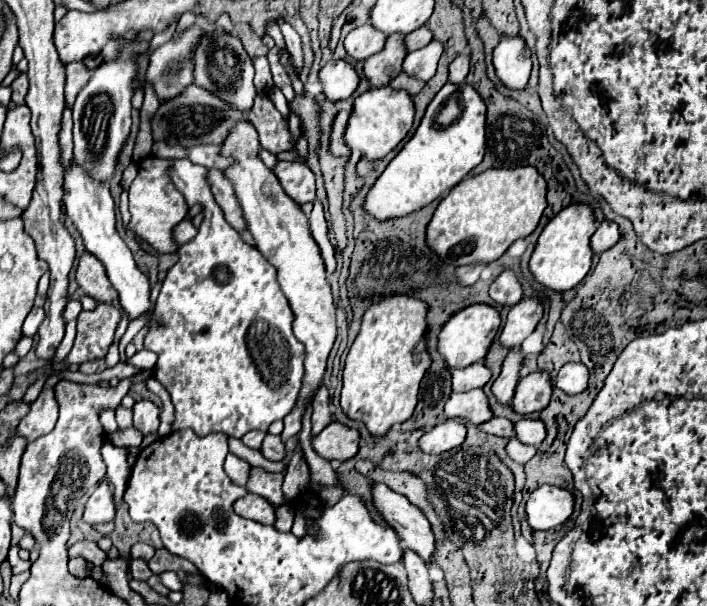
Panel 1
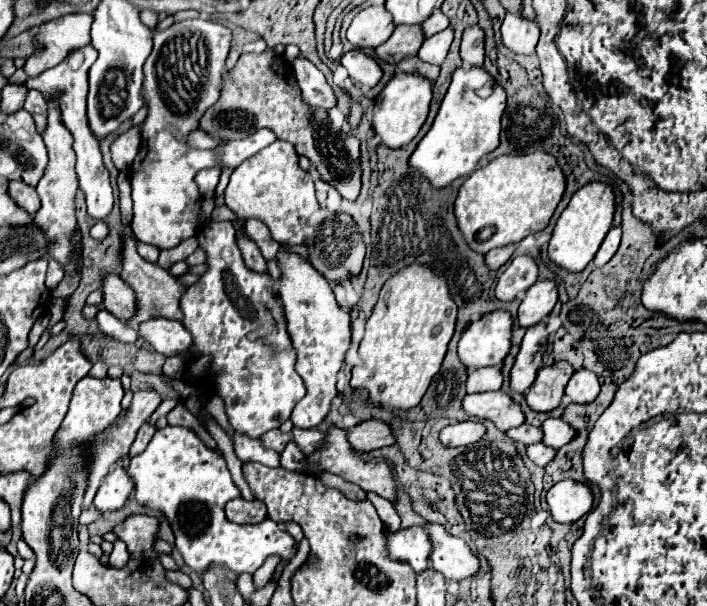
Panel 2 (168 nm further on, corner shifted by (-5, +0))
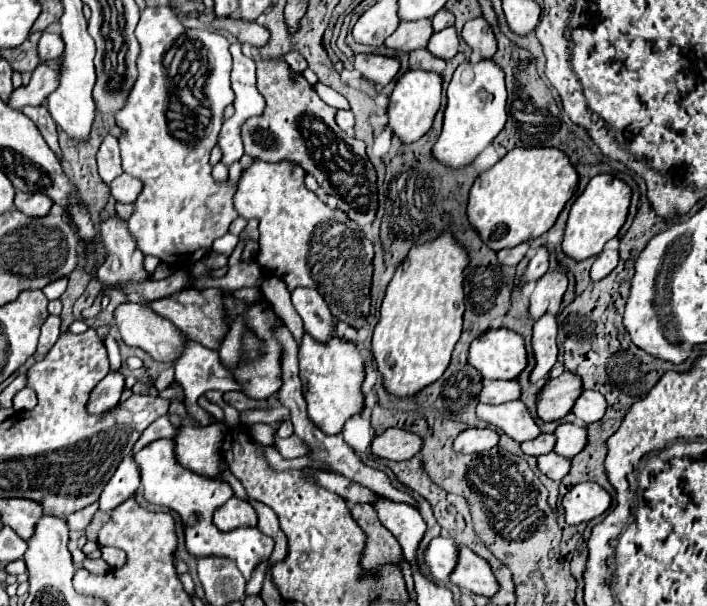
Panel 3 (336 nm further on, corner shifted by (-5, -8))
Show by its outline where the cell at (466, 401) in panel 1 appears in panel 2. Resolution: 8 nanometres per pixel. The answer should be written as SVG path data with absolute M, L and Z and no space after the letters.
M481 392L467 394L463 398L463 410L481 420L491 420L499 430L509 430L523 424L523 412L519 404L515 404L505 392Z

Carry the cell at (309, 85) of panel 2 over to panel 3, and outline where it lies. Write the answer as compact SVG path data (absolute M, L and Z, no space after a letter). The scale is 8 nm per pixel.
M337 110L337 124L345 130L345 132L353 132L355 126L355 118L349 110Z

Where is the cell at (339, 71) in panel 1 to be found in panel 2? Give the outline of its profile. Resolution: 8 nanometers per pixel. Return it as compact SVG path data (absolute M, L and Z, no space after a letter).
M353 50L341 56L341 66L349 72L349 78L359 88L373 88L381 78L381 68L373 56L367 56L363 50Z

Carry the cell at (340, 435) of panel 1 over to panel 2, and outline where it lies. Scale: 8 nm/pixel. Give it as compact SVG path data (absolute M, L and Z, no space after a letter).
M367 420L349 428L347 440L357 454L363 454L363 452L371 452L383 446L391 446L393 434L389 432L389 426L385 422Z

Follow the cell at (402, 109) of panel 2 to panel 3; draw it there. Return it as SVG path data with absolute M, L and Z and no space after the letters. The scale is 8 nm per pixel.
M409 70L397 80L389 100L387 114L389 114L389 126L393 128L393 134L401 138L401 142L405 144L415 142L429 132L441 104L441 82L443 82L441 74L429 70Z

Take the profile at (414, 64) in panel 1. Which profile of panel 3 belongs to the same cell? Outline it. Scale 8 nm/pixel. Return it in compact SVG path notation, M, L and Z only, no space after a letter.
M445 28L441 32L435 32L429 40L429 46L433 56L437 58L443 58L443 60L449 60L457 54L457 48L459 48L459 36L455 32L455 28Z

